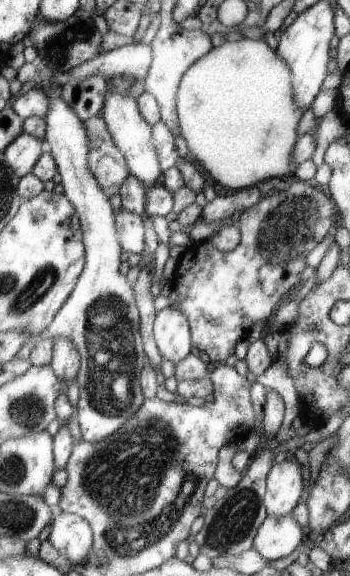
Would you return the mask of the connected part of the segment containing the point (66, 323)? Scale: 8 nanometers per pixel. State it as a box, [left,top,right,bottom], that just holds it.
[40,85,145,443]

